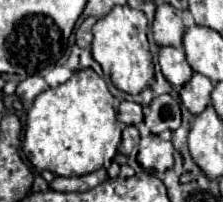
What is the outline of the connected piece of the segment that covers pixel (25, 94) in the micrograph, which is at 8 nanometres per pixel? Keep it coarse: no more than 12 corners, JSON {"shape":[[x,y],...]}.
{"shape":[[40,73],[18,83],[16,95],[28,109],[48,89]]}

